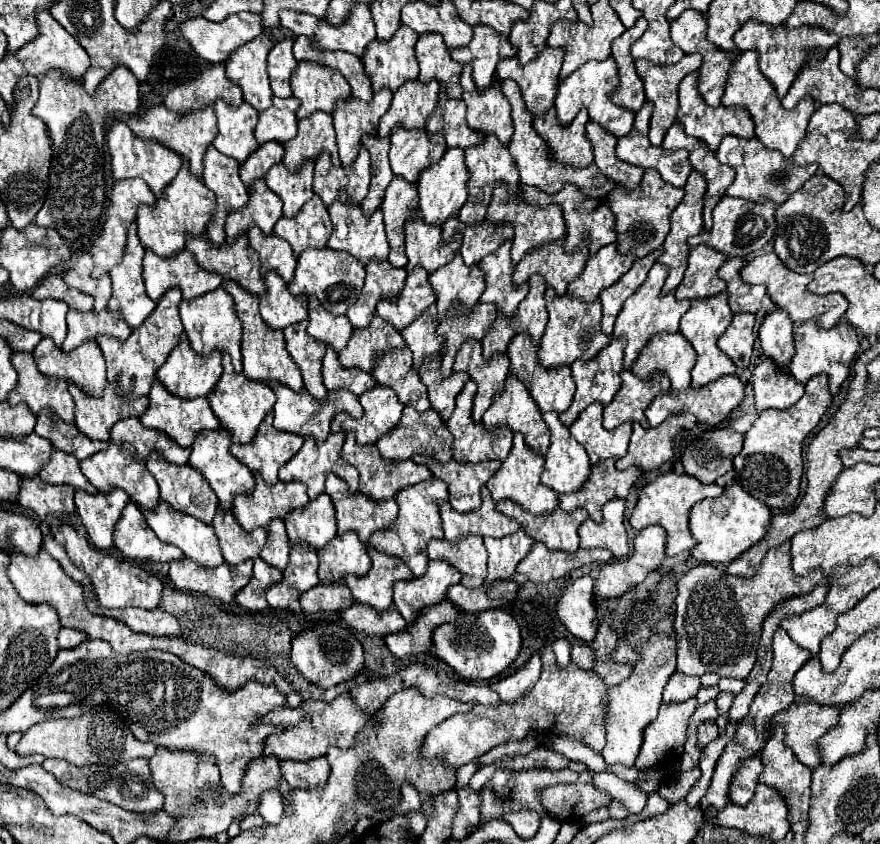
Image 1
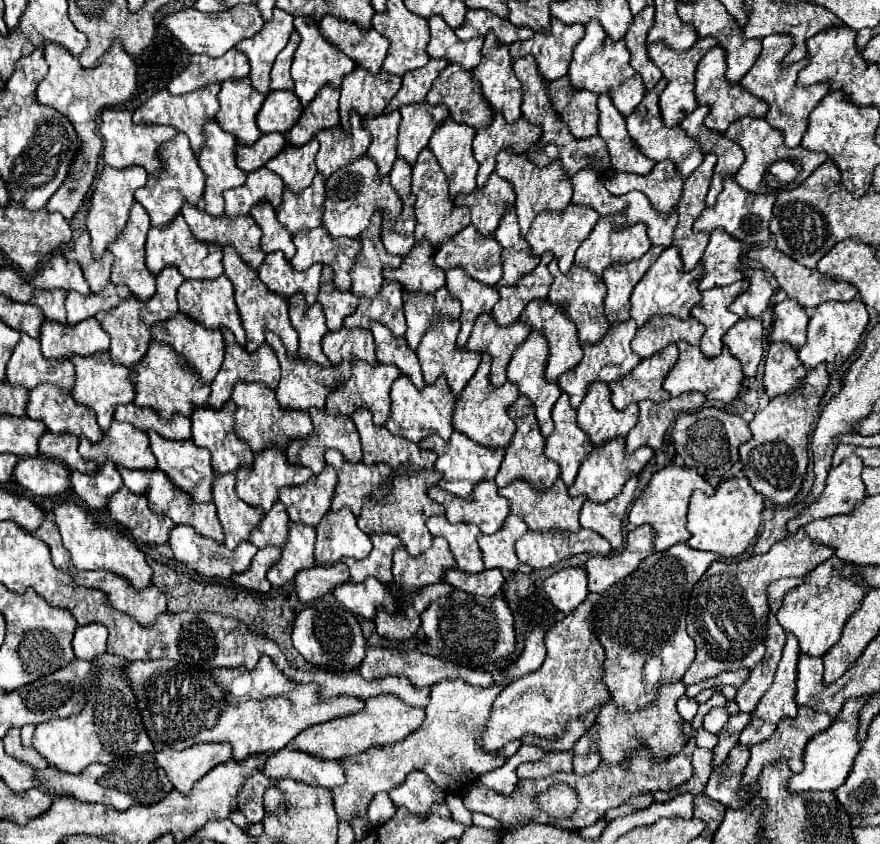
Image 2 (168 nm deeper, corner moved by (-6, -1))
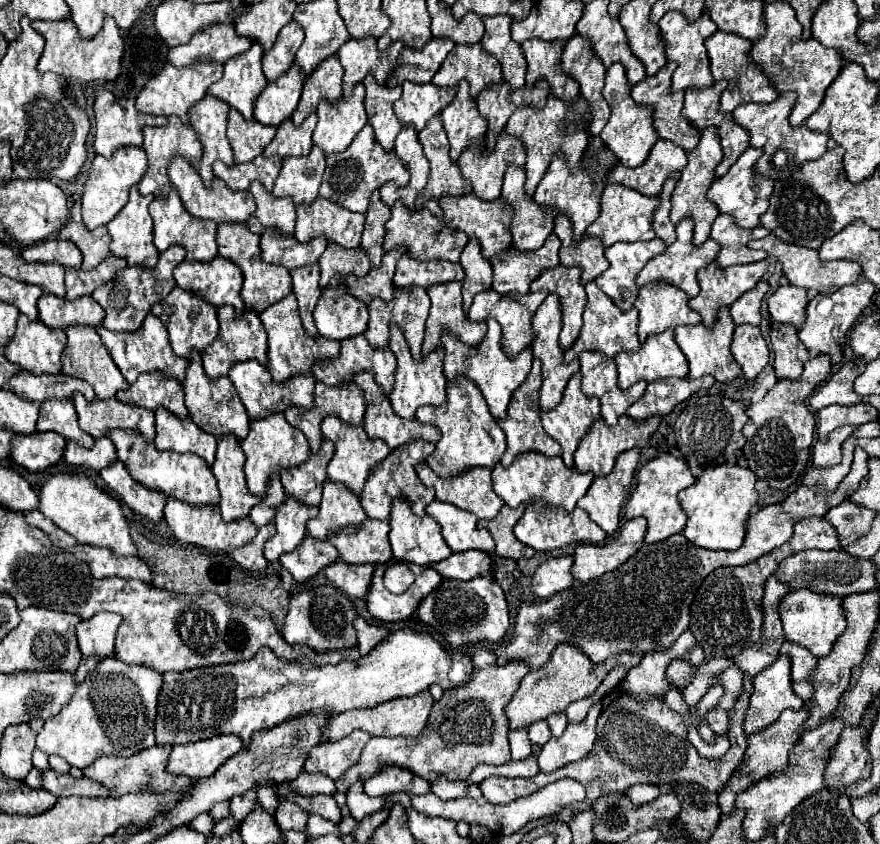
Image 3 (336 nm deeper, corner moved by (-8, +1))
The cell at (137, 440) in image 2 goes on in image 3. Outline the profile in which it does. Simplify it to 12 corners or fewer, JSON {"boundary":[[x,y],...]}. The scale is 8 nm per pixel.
{"boundary":[[74,396],[80,428],[92,438],[136,430],[152,442],[154,412]]}

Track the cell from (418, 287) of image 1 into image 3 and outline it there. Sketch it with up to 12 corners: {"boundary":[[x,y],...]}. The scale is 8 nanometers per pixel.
{"boundary":[[436,200],[410,214],[394,204],[384,252],[458,262],[466,236],[450,236]]}

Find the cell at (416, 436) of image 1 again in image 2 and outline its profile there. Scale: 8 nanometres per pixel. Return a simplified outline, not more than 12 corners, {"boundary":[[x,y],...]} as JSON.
{"boundary":[[440,378],[424,390],[392,384],[386,428],[412,442],[450,438],[454,396]]}

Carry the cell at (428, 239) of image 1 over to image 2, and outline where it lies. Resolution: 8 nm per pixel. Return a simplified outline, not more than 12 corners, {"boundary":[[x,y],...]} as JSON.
{"boundary":[[432,150],[412,166],[416,242],[440,248],[470,224]]}

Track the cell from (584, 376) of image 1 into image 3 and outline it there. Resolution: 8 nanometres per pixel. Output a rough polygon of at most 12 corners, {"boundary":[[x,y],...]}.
{"boundary":[[586,284],[584,324],[564,364],[580,352],[638,352],[638,310],[618,310]]}

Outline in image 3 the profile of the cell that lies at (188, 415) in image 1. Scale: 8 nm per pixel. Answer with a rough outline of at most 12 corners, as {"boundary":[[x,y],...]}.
{"boundary":[[156,316],[130,336],[98,328],[128,384],[162,372],[184,384],[190,360],[174,354]]}

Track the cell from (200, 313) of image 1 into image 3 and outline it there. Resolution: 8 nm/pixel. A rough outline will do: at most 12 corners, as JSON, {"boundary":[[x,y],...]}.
{"boundary":[[220,256],[184,260],[174,270],[182,290],[214,308],[242,312],[242,272]]}

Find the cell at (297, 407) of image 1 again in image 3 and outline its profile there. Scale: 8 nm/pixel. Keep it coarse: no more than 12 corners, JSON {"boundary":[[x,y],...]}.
{"boundary":[[294,294],[266,308],[274,382],[312,376],[340,342],[302,332]]}

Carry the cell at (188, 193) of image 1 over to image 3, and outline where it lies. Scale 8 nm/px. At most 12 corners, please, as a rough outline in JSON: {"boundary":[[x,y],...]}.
{"boundary":[[178,116],[144,130],[148,172],[142,196],[166,198],[174,156],[196,166],[202,158],[194,130]]}

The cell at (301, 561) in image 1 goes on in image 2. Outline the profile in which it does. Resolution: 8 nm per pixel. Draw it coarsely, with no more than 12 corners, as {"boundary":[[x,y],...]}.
{"boundary":[[288,526],[280,562],[268,570],[272,586],[292,584],[314,566],[316,528]]}

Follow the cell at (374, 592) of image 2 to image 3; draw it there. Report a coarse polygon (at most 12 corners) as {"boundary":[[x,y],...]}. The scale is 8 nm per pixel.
{"boundary":[[332,564],[328,582],[350,598],[370,592],[372,564]]}

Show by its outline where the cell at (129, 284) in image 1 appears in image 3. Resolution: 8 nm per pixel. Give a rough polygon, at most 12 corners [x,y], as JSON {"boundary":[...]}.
{"boundary":[[136,186],[108,224],[110,250],[128,266],[154,270],[148,204]]}

